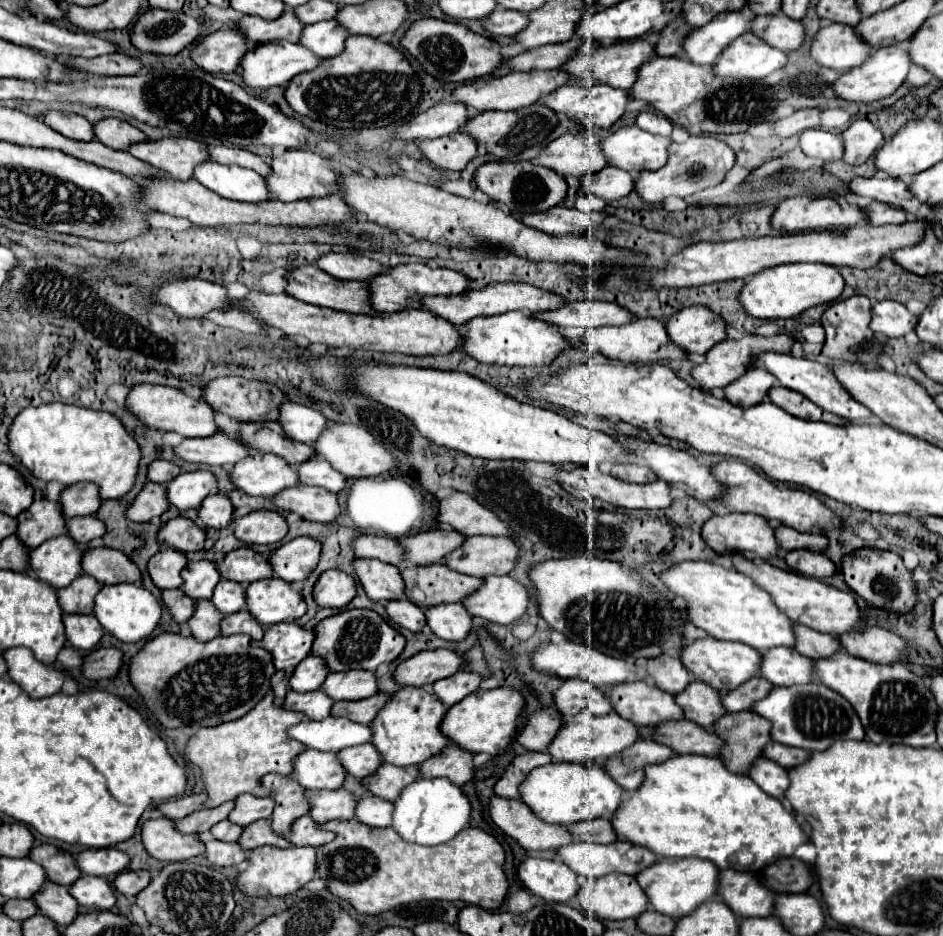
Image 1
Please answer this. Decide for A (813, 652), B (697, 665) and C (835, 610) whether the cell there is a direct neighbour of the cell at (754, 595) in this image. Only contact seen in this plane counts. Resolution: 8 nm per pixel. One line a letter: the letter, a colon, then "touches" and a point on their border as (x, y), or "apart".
A: touches (794, 634)
B: touches (736, 641)
C: touches (767, 593)

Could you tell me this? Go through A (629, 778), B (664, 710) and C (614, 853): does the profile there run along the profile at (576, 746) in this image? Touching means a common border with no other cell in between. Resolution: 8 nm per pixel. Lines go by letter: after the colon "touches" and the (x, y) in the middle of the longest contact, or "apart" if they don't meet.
A: touches (621, 750)
B: touches (625, 718)
C: apart

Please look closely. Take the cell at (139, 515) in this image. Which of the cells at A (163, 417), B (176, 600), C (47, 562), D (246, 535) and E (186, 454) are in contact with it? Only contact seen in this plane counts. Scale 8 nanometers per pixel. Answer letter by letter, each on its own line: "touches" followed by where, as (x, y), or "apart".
A: apart
B: apart
C: apart
D: apart
E: apart

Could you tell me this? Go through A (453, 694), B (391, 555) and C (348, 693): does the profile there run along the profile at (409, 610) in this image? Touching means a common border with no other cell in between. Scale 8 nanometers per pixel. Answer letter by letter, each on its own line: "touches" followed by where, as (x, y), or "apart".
A: apart
B: apart
C: apart

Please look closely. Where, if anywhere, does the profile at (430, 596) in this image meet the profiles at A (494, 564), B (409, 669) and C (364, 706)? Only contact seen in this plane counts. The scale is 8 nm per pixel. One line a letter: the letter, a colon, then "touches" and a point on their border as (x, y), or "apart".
A: touches (460, 571)
B: apart
C: apart

